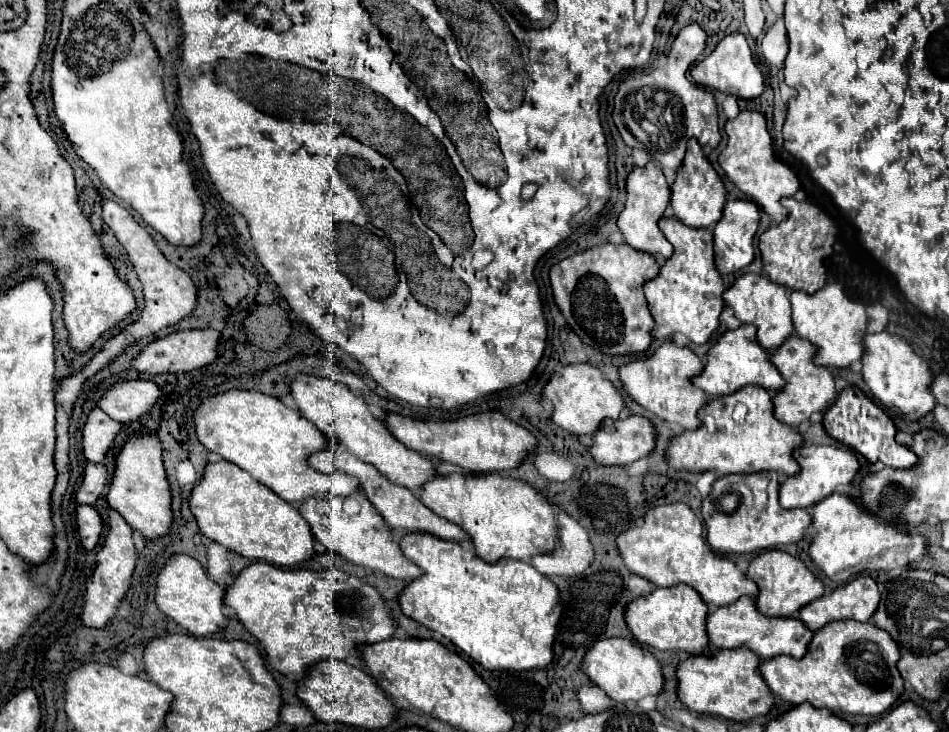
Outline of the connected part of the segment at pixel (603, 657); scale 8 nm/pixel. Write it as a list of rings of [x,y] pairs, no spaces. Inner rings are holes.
[[[627,638],[599,640],[587,652],[585,664],[587,664],[585,672],[591,678],[591,682],[595,682],[599,688],[603,688],[609,694],[609,698],[615,700],[617,704],[637,702],[647,694],[657,696],[663,690],[663,684],[665,684],[665,678],[661,674],[661,664],[653,656],[651,648],[641,646],[641,644],[627,640]]]

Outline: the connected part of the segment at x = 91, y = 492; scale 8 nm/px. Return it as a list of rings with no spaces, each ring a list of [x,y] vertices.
[[[87,464],[83,484],[77,492],[79,504],[95,504],[107,486],[107,468],[103,464]]]

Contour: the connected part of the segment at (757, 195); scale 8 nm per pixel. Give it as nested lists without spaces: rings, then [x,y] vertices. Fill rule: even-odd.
[[[743,110],[737,118],[727,120],[725,134],[727,146],[719,156],[721,168],[739,190],[749,194],[761,206],[761,210],[771,216],[771,222],[775,224],[783,222],[789,216],[789,210],[779,200],[795,196],[795,192],[799,190],[799,180],[789,166],[777,160],[771,146],[773,144],[771,134],[767,132],[765,116],[753,110]]]

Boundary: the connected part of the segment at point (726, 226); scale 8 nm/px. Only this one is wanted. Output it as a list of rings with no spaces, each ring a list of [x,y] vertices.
[[[729,200],[723,208],[723,216],[721,220],[715,224],[715,266],[721,274],[731,274],[737,272],[745,266],[751,264],[751,260],[755,258],[755,246],[753,246],[753,238],[755,232],[759,228],[759,206],[751,200]]]

